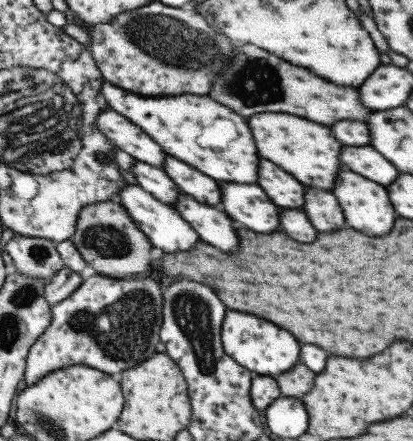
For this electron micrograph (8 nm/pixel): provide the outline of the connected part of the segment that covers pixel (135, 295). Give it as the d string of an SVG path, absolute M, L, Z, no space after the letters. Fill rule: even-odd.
M94 274L70 296L52 307L52 325L31 347L25 373L26 385L71 365L95 367L114 377L150 359L161 341L162 287L154 275L145 278L116 278Z

